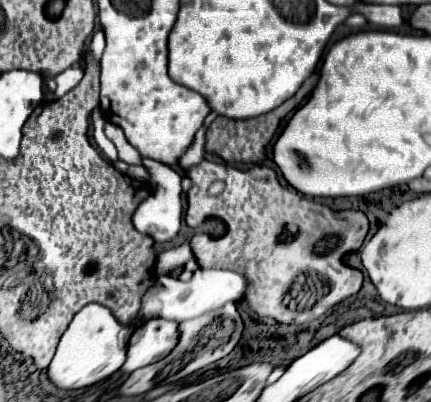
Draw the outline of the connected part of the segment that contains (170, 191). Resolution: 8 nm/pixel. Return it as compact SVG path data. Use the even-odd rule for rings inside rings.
M143 158L142 165L147 167L147 170L150 173L150 178L148 180L151 187L157 187L155 193L151 193L135 211L135 229L141 231L141 233L147 233L151 235L155 241L167 241L167 235L177 235L179 233L179 227L181 227L181 177L167 165L159 163L149 158Z

